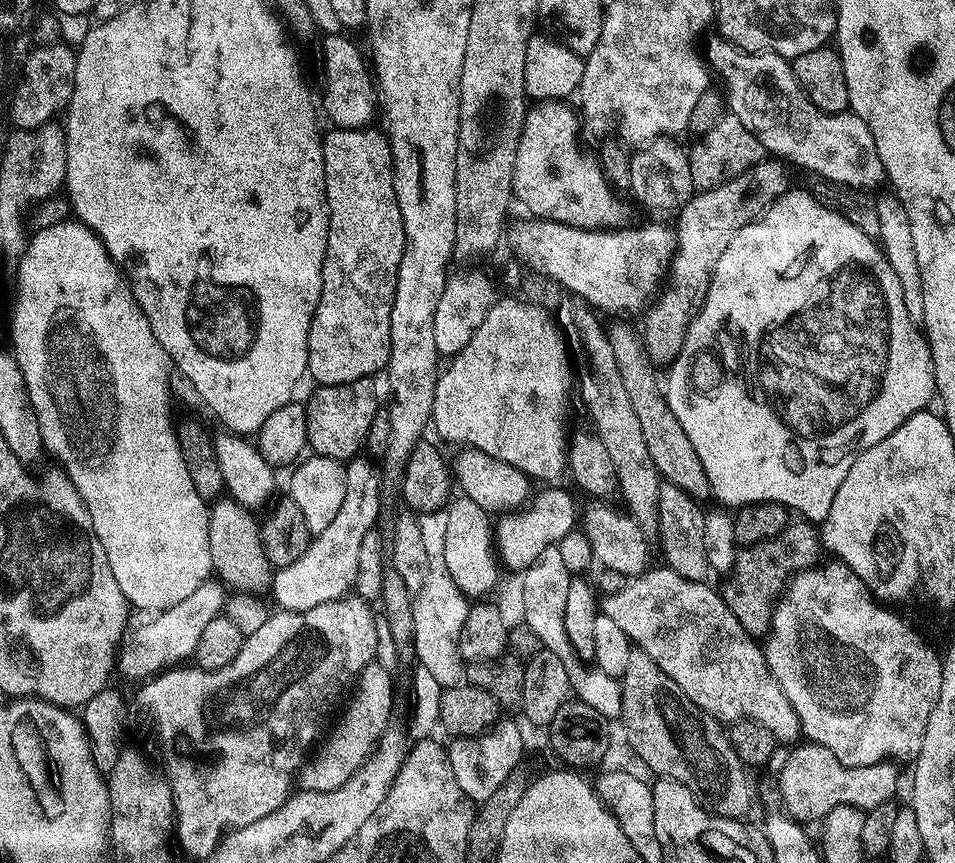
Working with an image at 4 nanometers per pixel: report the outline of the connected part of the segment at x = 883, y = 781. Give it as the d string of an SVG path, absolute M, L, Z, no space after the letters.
M800 742L791 749L780 768L780 796L784 799L783 811L797 822L823 821L834 806L854 806L867 810L882 806L893 799L900 772L895 763L883 760L870 766L846 766L826 750L826 746Z

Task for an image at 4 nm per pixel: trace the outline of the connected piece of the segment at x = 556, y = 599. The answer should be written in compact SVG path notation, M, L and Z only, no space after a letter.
M553 546L542 550L538 558L529 568L523 569L524 585L520 588L520 600L524 603L523 623L530 626L538 638L541 639L543 647L548 648L567 667L567 674L574 674L576 666L572 659L576 656L576 651L570 646L566 638L566 626L564 625L564 615L566 614L566 593L570 591L570 582L574 579L573 573L568 573L568 564L564 561L563 547Z

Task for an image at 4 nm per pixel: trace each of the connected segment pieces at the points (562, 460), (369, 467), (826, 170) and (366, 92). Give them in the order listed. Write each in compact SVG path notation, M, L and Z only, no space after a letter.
M504 296L499 297L496 303L492 304L490 310L486 314L486 318L482 318L482 326L478 326L478 330L474 330L474 338L470 338L470 342L466 342L463 350L447 361L446 367L436 377L436 393L434 394L434 410L430 421L431 427L436 428L436 432L444 440L453 440L456 444L464 444L468 448L477 448L480 452L490 454L494 458L498 458L502 462L506 462L510 466L514 466L519 472L525 476L536 480L548 480L544 482L556 482L560 475L566 472L566 432L564 436L564 407L568 404L571 391L567 388L568 374L566 374L566 360L564 360L564 348L560 342L560 336L556 334L554 326L550 324L547 314L539 309L528 308L524 304L516 304L510 302Z
M362 454L347 461L345 497L336 517L324 530L315 533L298 561L273 573L272 591L281 609L292 612L313 609L322 602L339 600L355 585L362 541L377 525L380 514L382 474L374 464L373 459Z
M712 34L708 40L706 63L716 76L718 74L724 79L723 91L726 93L727 111L736 116L738 122L742 122L742 126L746 126L746 130L750 130L750 134L758 138L758 142L762 142L765 153L789 165L797 164L798 167L813 172L813 177L847 188L868 190L871 189L871 184L885 183L882 158L878 158L878 146L874 146L874 134L870 134L870 126L866 126L866 122L862 122L862 118L858 118L851 110L826 113L819 109L804 92L791 63L783 56L773 52L744 52L723 36Z
M336 34L333 35L331 38L325 39L328 40L324 44L324 108L322 104L322 112L324 115L324 112L326 115L329 116L330 119L333 121L331 122L335 127L338 128L366 128L369 127L373 123L372 121L372 115L375 114L375 112L378 112L378 88L377 85L374 83L374 76L373 73L370 71L370 64L369 61L366 59L365 53L364 56L362 53L359 52L358 49L356 49L356 44L352 40L347 40L346 37L344 37L344 34Z

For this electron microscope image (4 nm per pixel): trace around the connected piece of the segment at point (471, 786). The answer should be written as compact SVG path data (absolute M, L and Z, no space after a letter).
M504 718L492 725L487 732L479 736L457 736L447 745L450 770L454 770L454 778L458 778L458 786L464 795L473 802L490 798L515 768L521 767L524 756L524 736L515 724L515 719Z

